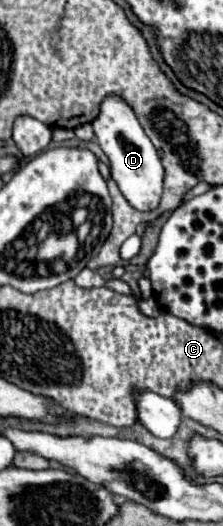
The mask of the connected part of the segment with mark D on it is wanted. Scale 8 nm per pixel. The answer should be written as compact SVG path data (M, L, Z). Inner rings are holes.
M107 95L103 103L99 105L99 115L93 119L93 131L95 137L109 157L111 165L111 177L117 181L123 197L129 201L131 207L137 211L151 211L159 207L161 193L163 193L163 165L159 161L159 155L145 135L141 123L135 117L135 111L123 101L121 95Z

